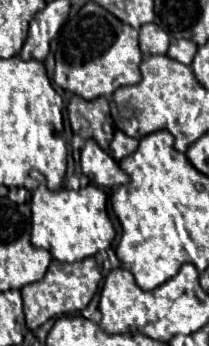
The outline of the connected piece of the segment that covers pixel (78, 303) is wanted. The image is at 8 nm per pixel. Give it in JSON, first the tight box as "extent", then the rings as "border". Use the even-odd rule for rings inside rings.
{"extent":[22,257,102,329],"border":[[[86,257],[82,261],[74,261],[74,263],[60,263],[60,261],[52,261],[44,279],[30,283],[26,287],[22,287],[22,301],[24,301],[24,313],[26,313],[26,325],[28,329],[36,329],[42,323],[46,323],[52,317],[60,317],[60,315],[70,315],[70,313],[78,313],[82,311],[90,299],[94,297],[98,283],[102,279],[102,267],[98,265],[98,261],[94,257]]]}

